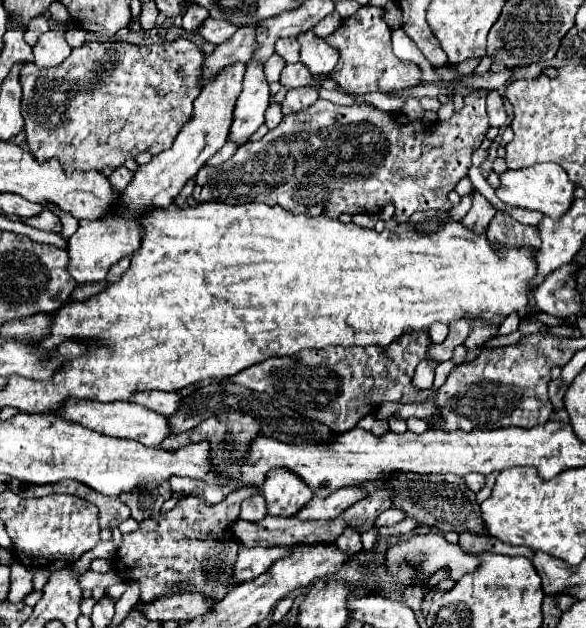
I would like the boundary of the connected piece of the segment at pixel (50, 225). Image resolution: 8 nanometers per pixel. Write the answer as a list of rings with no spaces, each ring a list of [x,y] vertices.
[[[44,208],[42,214],[38,214],[38,216],[30,218],[30,220],[24,220],[24,224],[40,228],[40,230],[46,230],[46,232],[58,232],[60,234],[60,220],[48,208]]]

